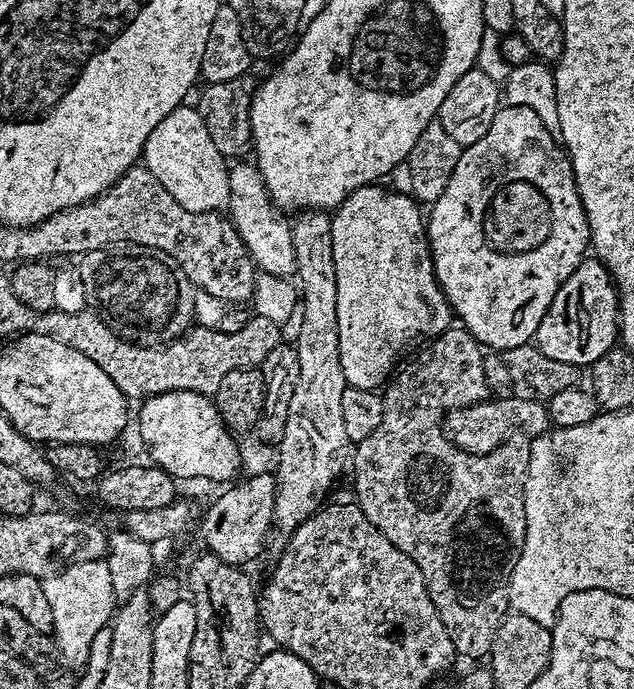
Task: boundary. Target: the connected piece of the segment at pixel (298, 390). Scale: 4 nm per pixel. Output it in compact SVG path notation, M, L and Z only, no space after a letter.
M316 210L311 214L300 214L296 221L292 220L290 227L292 232L292 244L294 254L296 255L296 271L295 275L300 276L300 284L298 283L298 296L302 301L302 326L299 327L298 338L294 343L296 353L298 354L298 378L292 387L290 394L290 402L288 403L288 413L286 414L286 430L282 434L282 438L278 441L278 449L280 448L280 462L277 468L274 468L274 475L277 480L276 496L284 496L284 492L308 492L308 510L312 514L319 509L321 502L325 499L324 494L331 486L334 478L339 474L343 464L345 467L346 456L344 460L343 448L349 447L346 438L346 429L342 422L342 390L345 388L344 375L342 374L342 366L340 365L340 355L338 354L338 314L336 310L336 302L338 292L336 290L336 275L334 274L334 250L332 249L332 222L331 219L323 211Z

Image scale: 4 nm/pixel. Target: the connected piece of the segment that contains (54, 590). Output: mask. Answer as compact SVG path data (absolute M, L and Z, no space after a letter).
M87 558L78 560L77 564L70 565L65 572L60 572L57 576L49 575L43 581L46 602L50 602L52 632L60 658L72 670L83 669L88 663L98 630L105 628L114 615L113 586L105 561Z

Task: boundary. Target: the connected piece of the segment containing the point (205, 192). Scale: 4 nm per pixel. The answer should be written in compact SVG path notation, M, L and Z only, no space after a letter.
M178 107L158 122L144 144L142 164L182 206L186 206L186 210L220 212L228 202L229 165L218 146L214 146L199 111L188 107Z

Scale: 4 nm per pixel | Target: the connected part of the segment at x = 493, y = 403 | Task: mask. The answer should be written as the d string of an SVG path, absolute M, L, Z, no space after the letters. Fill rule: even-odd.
M489 398L481 401L481 407L463 405L461 408L449 409L444 416L442 426L445 435L456 445L470 453L481 453L483 450L494 449L511 435L513 428L529 430L532 436L543 435L551 427L547 405L534 399ZM487 410L496 410L496 417L488 418Z

